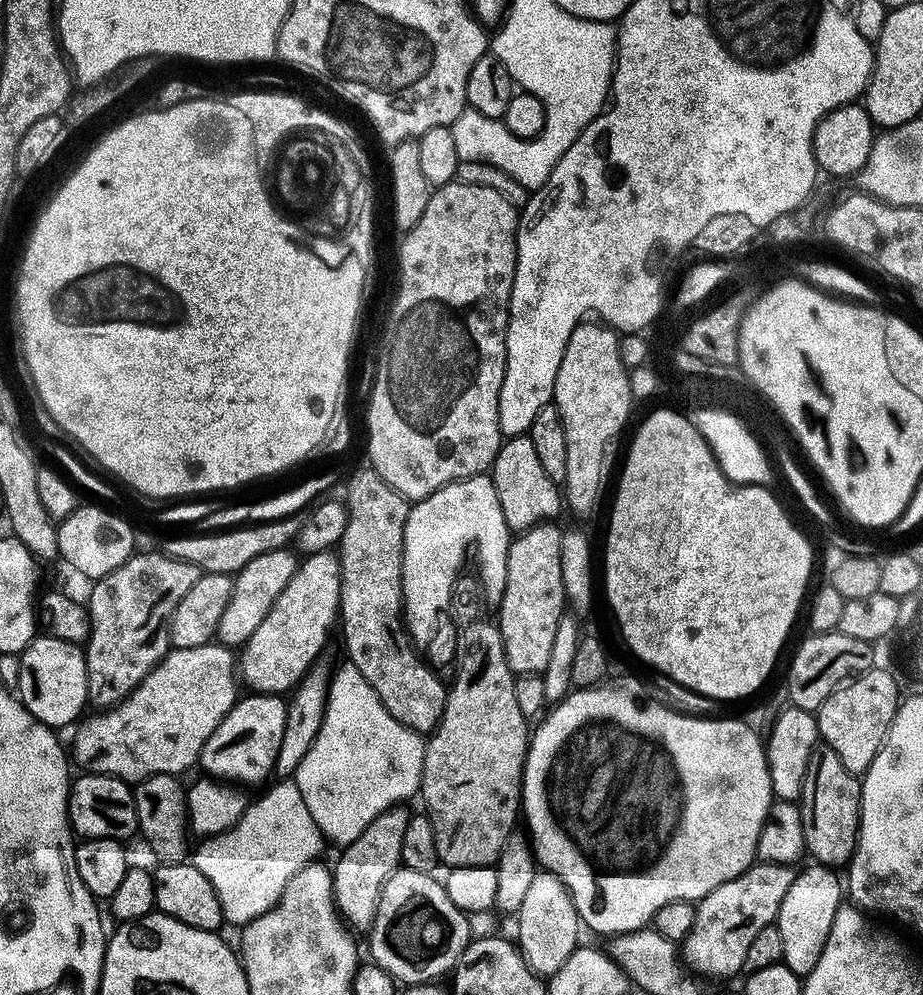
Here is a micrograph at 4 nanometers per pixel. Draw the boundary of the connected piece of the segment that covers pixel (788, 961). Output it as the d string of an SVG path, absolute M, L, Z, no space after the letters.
M811 867L801 871L794 886L790 886L790 894L786 894L786 902L782 902L778 921L784 951L783 965L801 978L809 976L814 966L818 966L818 958L822 958L822 950L826 950L830 930L834 930L834 918L838 918L838 910L846 900L845 885L833 869Z

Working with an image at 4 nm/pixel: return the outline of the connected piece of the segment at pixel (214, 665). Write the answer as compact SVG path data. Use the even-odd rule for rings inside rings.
M213 642L190 650L177 648L169 651L163 662L121 704L111 710L92 714L96 716L89 715L75 729L75 763L80 763L85 773L112 776L131 786L155 776L183 777L183 772L199 765L206 742L211 739L214 730L222 726L232 707L237 704L236 680L238 684L237 653L231 648L225 648L223 643Z

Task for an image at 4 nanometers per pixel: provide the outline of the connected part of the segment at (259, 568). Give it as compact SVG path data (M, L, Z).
M292 550L283 552L271 552L262 554L262 558L254 558L250 566L246 566L241 572L237 572L232 585L232 597L226 606L226 614L222 614L222 622L216 631L216 640L224 641L226 638L236 636L249 636L254 638L258 626L266 622L266 614L282 598L282 590L290 586L298 567L298 559Z

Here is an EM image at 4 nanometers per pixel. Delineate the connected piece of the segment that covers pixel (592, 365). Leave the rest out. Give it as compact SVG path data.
M603 322L582 323L574 330L558 370L554 403L566 426L566 504L576 516L595 514L604 488L604 455L632 416L630 370L623 364L620 344L615 328Z

